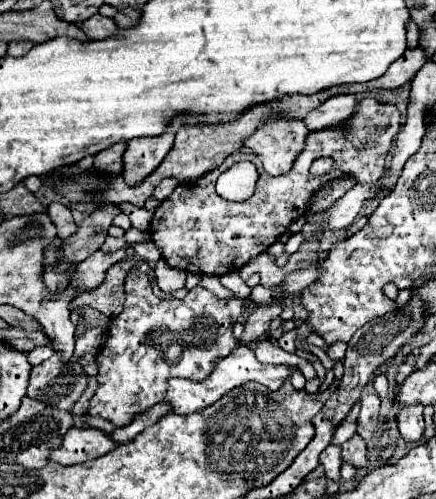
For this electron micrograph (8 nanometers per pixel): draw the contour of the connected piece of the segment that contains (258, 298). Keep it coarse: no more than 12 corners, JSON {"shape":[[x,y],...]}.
{"shape":[[258,285],[252,289],[252,305],[270,303],[274,289]]}

